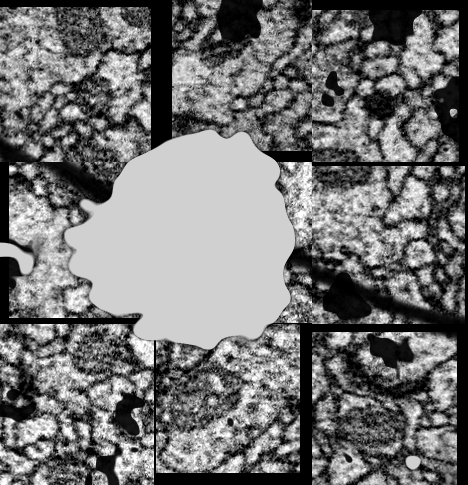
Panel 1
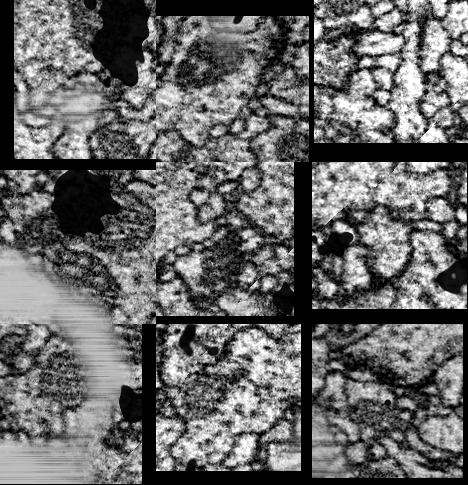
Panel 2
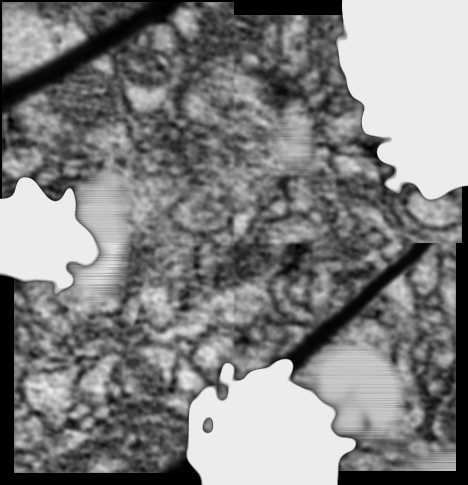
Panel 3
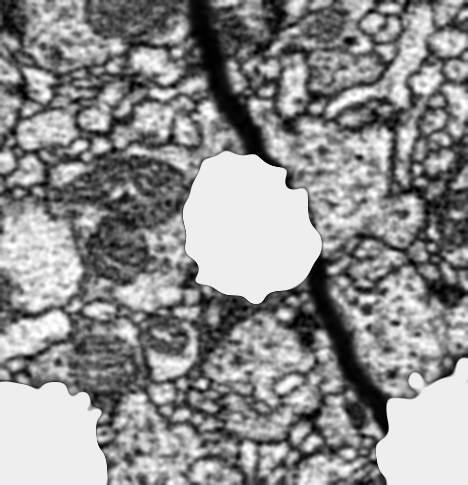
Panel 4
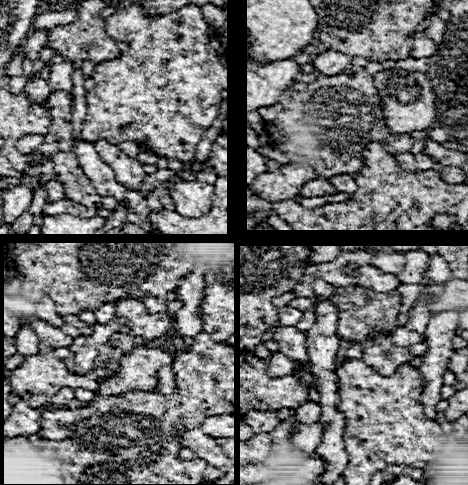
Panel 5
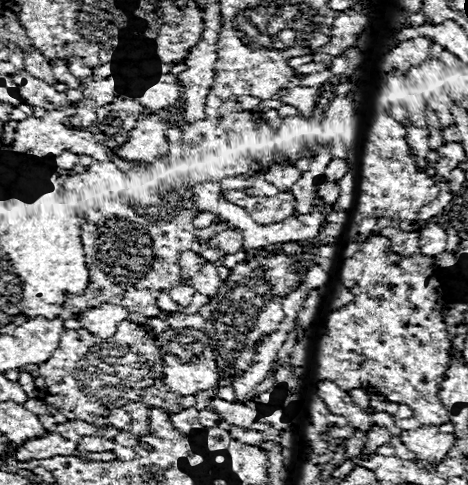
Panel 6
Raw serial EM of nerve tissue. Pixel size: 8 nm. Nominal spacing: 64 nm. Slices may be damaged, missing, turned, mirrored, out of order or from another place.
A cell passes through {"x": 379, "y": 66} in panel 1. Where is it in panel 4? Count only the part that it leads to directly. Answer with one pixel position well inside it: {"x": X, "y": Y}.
{"x": 333, "y": 72}

